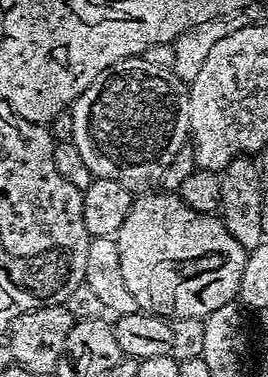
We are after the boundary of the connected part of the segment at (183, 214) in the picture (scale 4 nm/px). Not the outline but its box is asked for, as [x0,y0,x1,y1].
[117,191,248,319]

